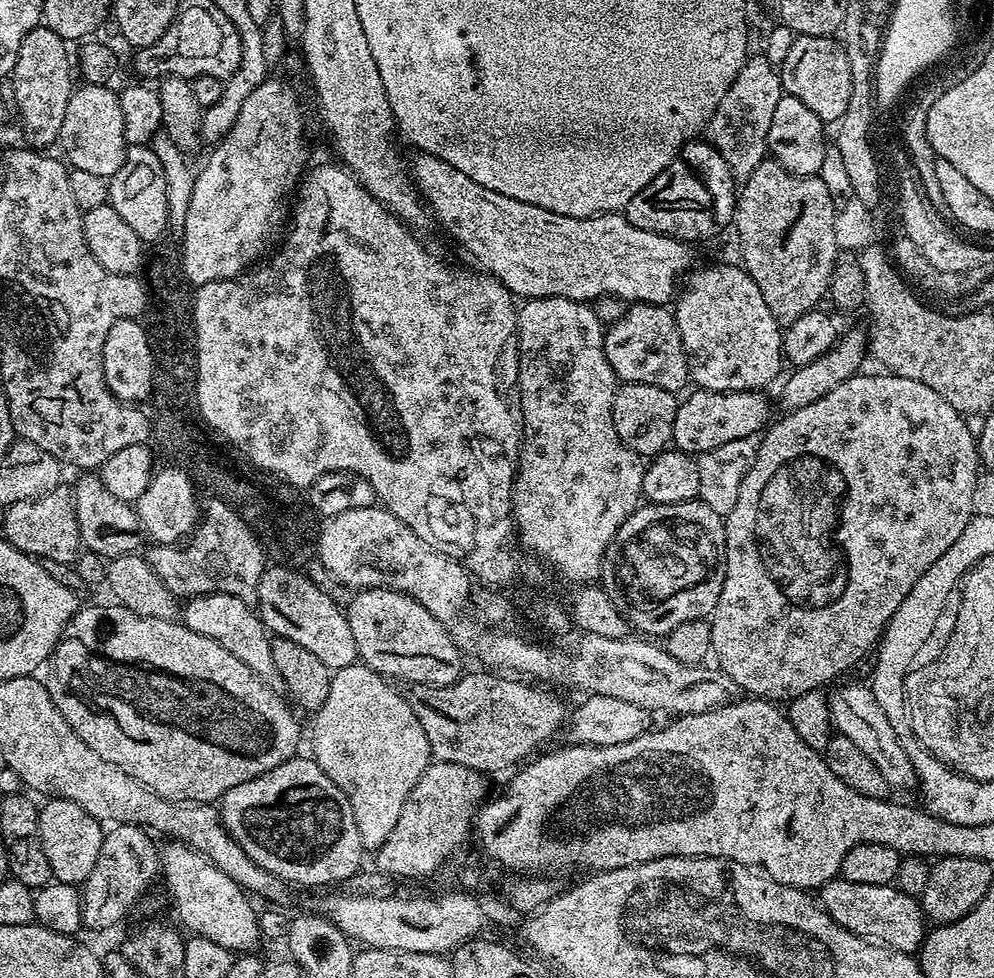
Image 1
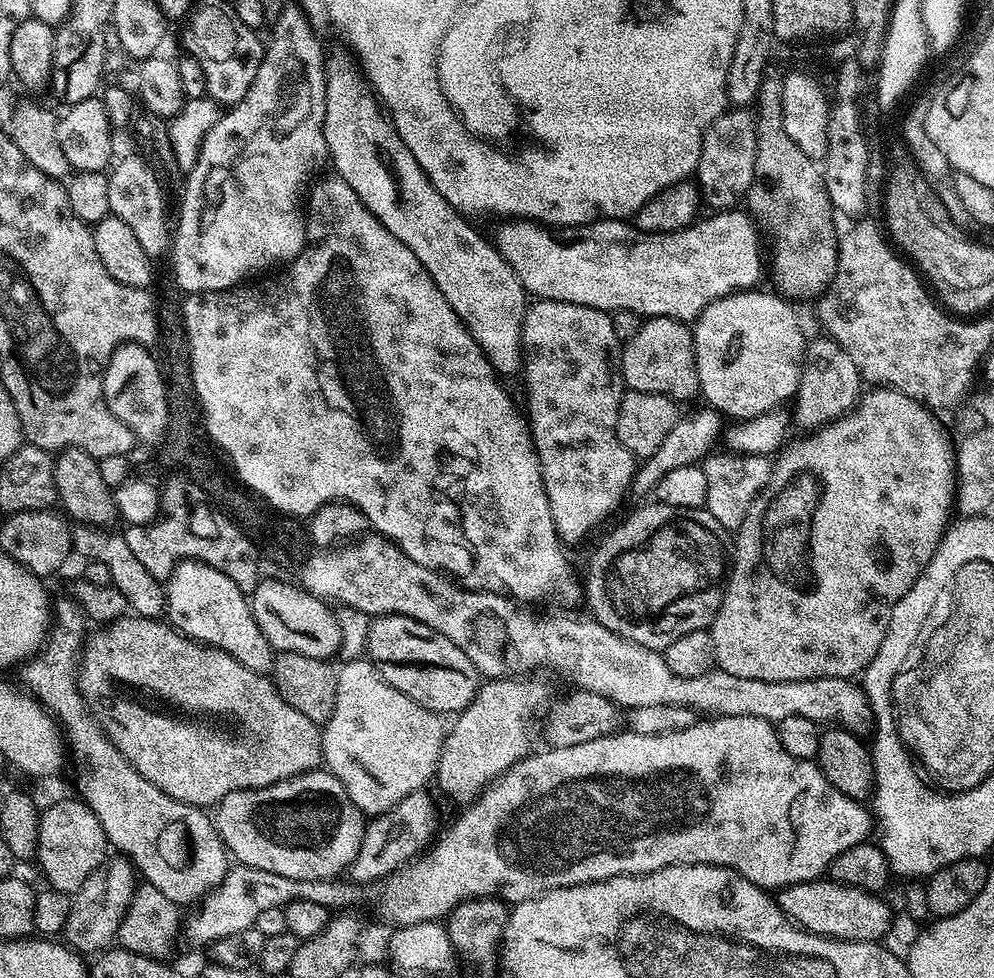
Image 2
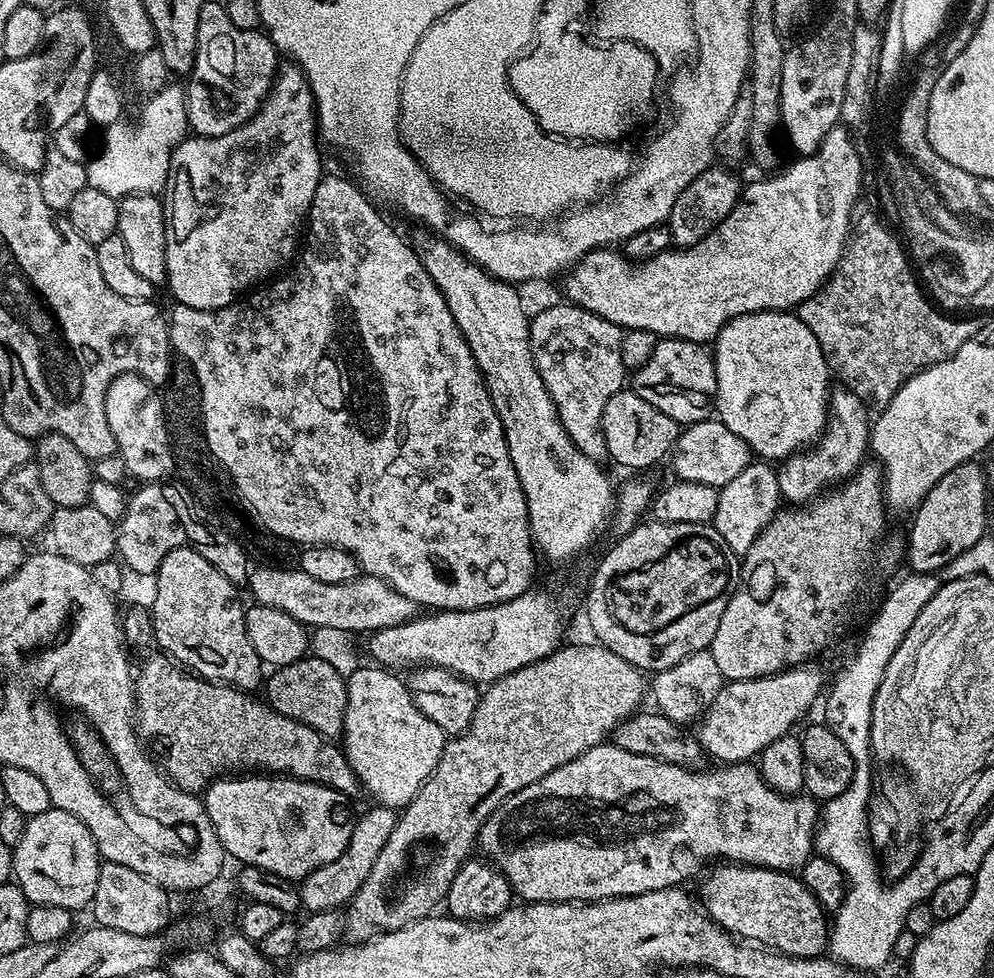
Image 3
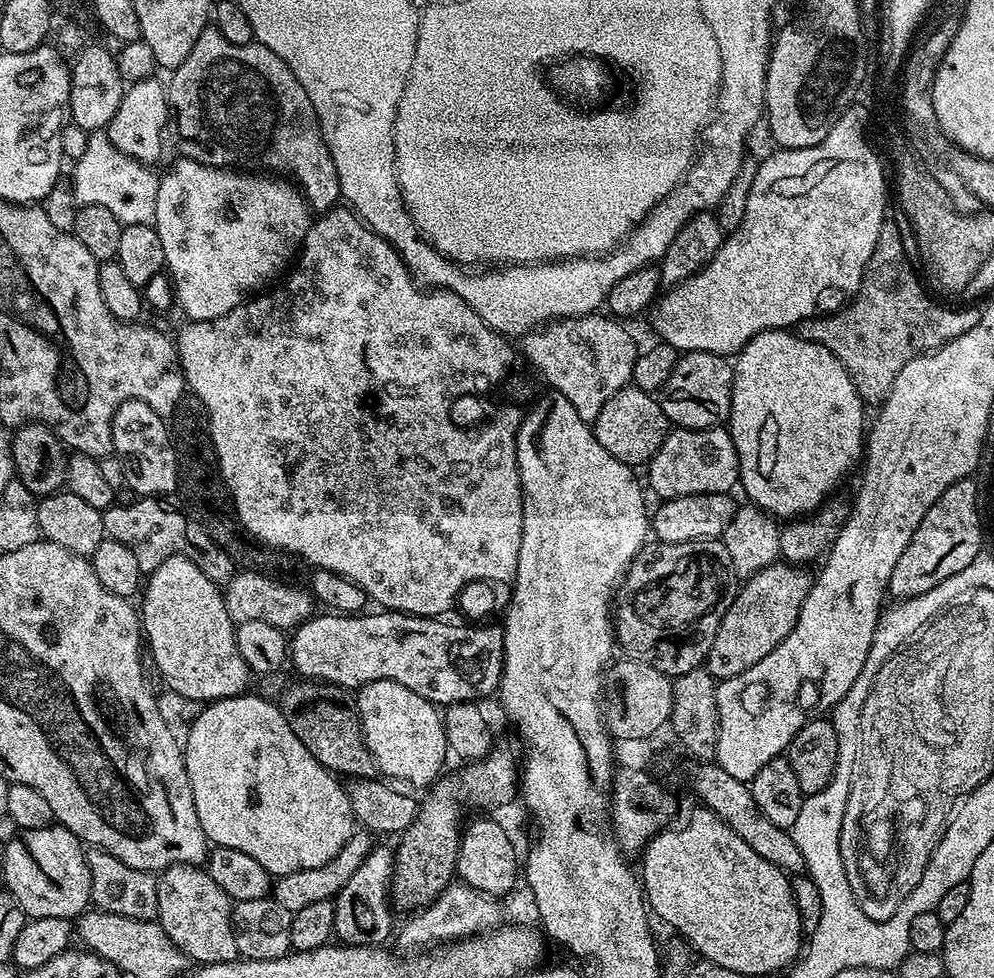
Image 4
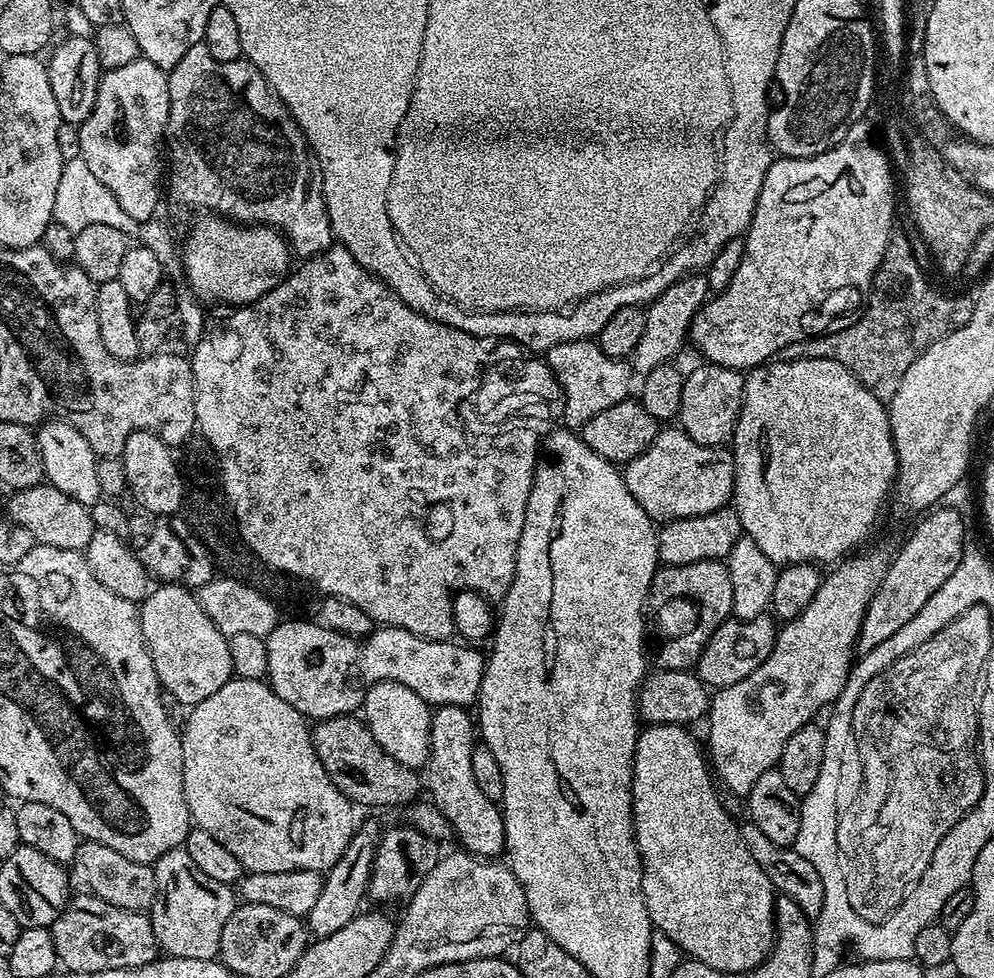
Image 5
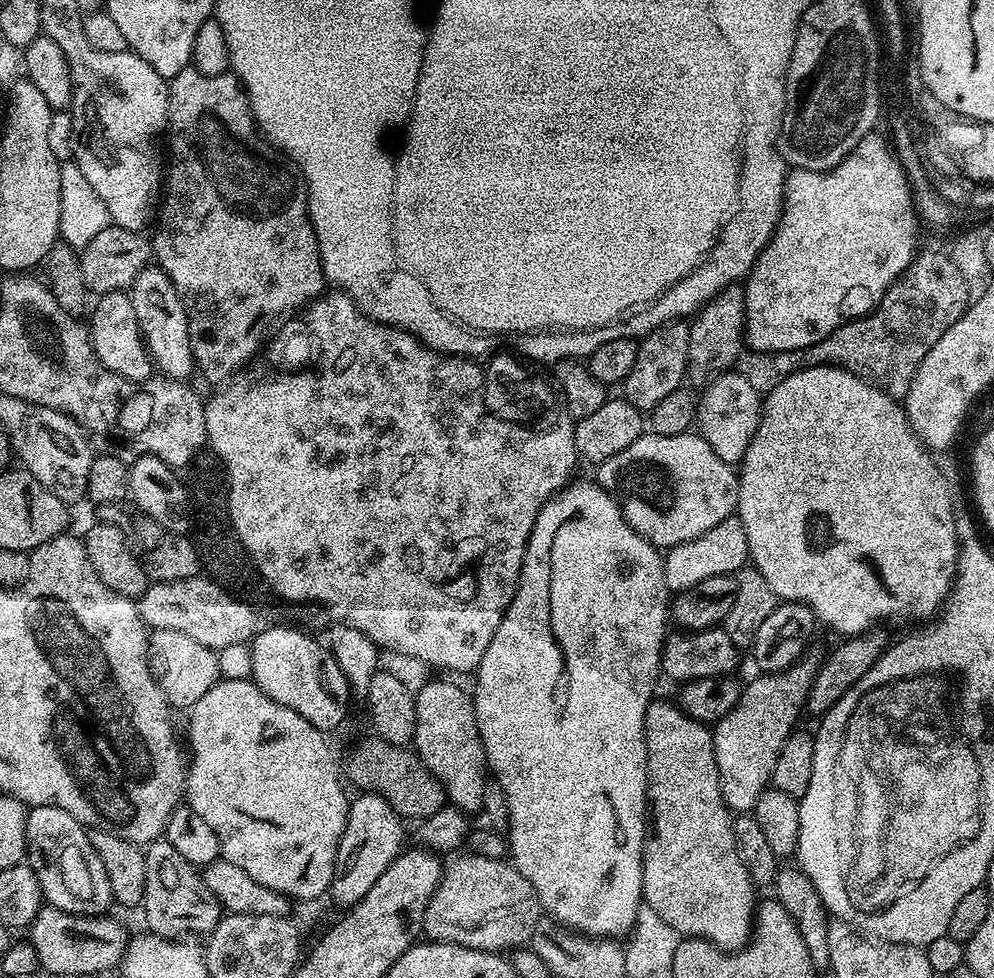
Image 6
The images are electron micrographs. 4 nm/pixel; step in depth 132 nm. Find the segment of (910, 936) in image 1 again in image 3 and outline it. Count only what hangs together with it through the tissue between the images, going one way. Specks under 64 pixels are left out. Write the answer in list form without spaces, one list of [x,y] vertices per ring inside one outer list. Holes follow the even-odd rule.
[[[720,862],[700,884],[702,907],[725,932],[765,948],[783,952],[785,956],[818,956],[828,947],[829,917],[824,917],[825,905],[805,886],[799,875],[780,872],[777,868],[756,868],[753,864]]]

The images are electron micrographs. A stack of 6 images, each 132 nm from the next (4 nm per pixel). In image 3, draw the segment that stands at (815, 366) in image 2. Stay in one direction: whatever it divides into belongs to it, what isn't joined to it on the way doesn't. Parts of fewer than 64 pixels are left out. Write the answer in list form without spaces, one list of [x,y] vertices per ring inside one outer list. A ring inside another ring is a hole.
[[[837,386],[831,389],[824,435],[807,450],[793,452],[779,465],[776,473],[781,497],[789,505],[803,506],[815,500],[829,486],[839,485],[855,476],[870,452],[870,416],[868,420],[867,407],[869,405],[849,388]]]

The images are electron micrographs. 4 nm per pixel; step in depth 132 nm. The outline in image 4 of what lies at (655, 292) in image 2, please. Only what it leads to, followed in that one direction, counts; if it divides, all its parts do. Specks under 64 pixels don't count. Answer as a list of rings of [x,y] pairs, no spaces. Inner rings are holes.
[[[852,105],[836,119],[836,125],[818,142],[818,146],[809,148],[780,148],[772,150],[768,157],[762,159],[756,165],[754,182],[750,186],[750,194],[746,198],[746,215],[742,218],[742,226],[738,230],[727,233],[714,258],[698,274],[694,274],[690,279],[682,281],[680,284],[673,284],[659,297],[658,303],[651,309],[652,328],[657,332],[659,339],[665,344],[674,346],[677,353],[686,352],[709,352],[718,354],[725,358],[735,357],[759,332],[769,332],[770,330],[795,329],[803,320],[811,320],[820,314],[831,314],[839,312],[851,301],[852,297],[860,290],[860,284],[864,280],[864,271],[870,262],[870,254],[874,254],[874,246],[878,246],[878,234],[882,223],[880,208],[888,204],[888,192],[890,196],[890,184],[884,181],[884,164],[878,152],[864,145],[864,140],[860,140],[860,132],[864,132],[864,112],[860,108]]]

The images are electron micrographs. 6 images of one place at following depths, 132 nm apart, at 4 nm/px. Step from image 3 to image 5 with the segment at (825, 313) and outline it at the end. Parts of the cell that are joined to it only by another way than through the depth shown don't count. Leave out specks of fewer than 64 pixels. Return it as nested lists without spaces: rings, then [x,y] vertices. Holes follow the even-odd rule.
[[[896,230],[893,231],[886,246],[886,254],[872,279],[872,291],[868,293],[862,311],[855,317],[857,320],[845,328],[837,327],[821,335],[811,336],[809,340],[790,342],[790,346],[781,350],[779,359],[837,360],[860,379],[866,390],[874,393],[879,400],[887,402],[894,398],[898,385],[902,382],[902,374],[910,370],[910,362],[917,360],[931,344],[946,334],[966,326],[966,322],[970,322],[973,307],[971,299],[939,292],[924,277],[924,272],[912,253],[911,242],[900,230]]]

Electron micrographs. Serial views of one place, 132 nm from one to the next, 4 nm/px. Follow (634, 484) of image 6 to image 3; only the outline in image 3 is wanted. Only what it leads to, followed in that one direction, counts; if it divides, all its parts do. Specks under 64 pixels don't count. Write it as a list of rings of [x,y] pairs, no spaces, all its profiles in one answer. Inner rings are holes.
[[[709,418],[687,425],[681,431],[676,437],[676,446],[670,453],[671,460],[672,468],[676,471],[675,479],[697,480],[721,489],[726,486],[726,482],[730,482],[730,478],[742,474],[742,470],[746,470],[746,466],[753,463],[754,453],[746,441],[734,434],[734,430],[726,430],[719,418]]]

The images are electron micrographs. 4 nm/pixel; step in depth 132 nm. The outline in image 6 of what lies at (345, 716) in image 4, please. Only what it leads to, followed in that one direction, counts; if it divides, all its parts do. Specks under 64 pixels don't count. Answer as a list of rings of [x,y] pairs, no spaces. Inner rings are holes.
[[[375,734],[369,737],[369,740],[358,741],[353,746],[348,761],[343,761],[342,772],[351,787],[353,784],[354,787],[360,788],[356,790],[361,793],[373,792],[386,798],[392,809],[408,822],[428,820],[438,814],[438,810],[446,807],[442,782],[438,782],[438,778],[430,774],[430,770],[415,750],[403,744],[391,744]]]

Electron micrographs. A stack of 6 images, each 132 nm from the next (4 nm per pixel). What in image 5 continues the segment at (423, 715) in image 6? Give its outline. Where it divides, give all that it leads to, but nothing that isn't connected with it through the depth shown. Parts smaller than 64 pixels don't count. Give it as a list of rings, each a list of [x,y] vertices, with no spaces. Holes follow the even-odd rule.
[[[445,704],[433,711],[426,765],[426,792],[432,803],[438,806],[438,810],[446,814],[455,839],[460,839],[459,847],[463,851],[481,858],[496,858],[504,852],[506,842],[504,813],[497,801],[482,794],[478,781],[474,779],[470,754],[474,754],[478,743],[478,728],[473,717],[471,720],[468,714],[468,708]]]

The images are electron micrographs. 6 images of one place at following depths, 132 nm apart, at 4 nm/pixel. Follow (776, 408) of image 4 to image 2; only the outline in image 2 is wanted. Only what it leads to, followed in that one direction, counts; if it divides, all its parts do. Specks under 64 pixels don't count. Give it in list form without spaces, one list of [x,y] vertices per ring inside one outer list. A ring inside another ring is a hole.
[[[745,290],[710,302],[694,321],[692,340],[696,343],[699,395],[709,400],[715,411],[737,421],[749,420],[771,408],[787,405],[796,395],[804,362],[806,335],[791,303],[775,291]]]

